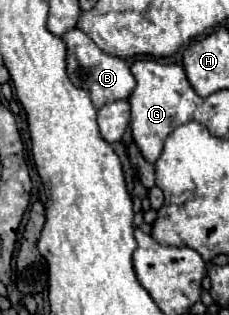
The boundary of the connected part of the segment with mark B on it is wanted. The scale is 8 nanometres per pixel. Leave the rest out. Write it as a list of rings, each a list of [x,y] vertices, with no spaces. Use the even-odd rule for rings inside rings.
[[[73,28],[69,32],[63,34],[63,40],[67,44],[67,74],[69,80],[91,92],[91,102],[95,108],[101,108],[107,102],[115,102],[115,100],[123,100],[129,98],[133,88],[135,88],[135,78],[129,70],[129,64],[121,58],[113,58],[109,54],[105,54],[103,50],[99,50],[99,46],[79,28]]]

